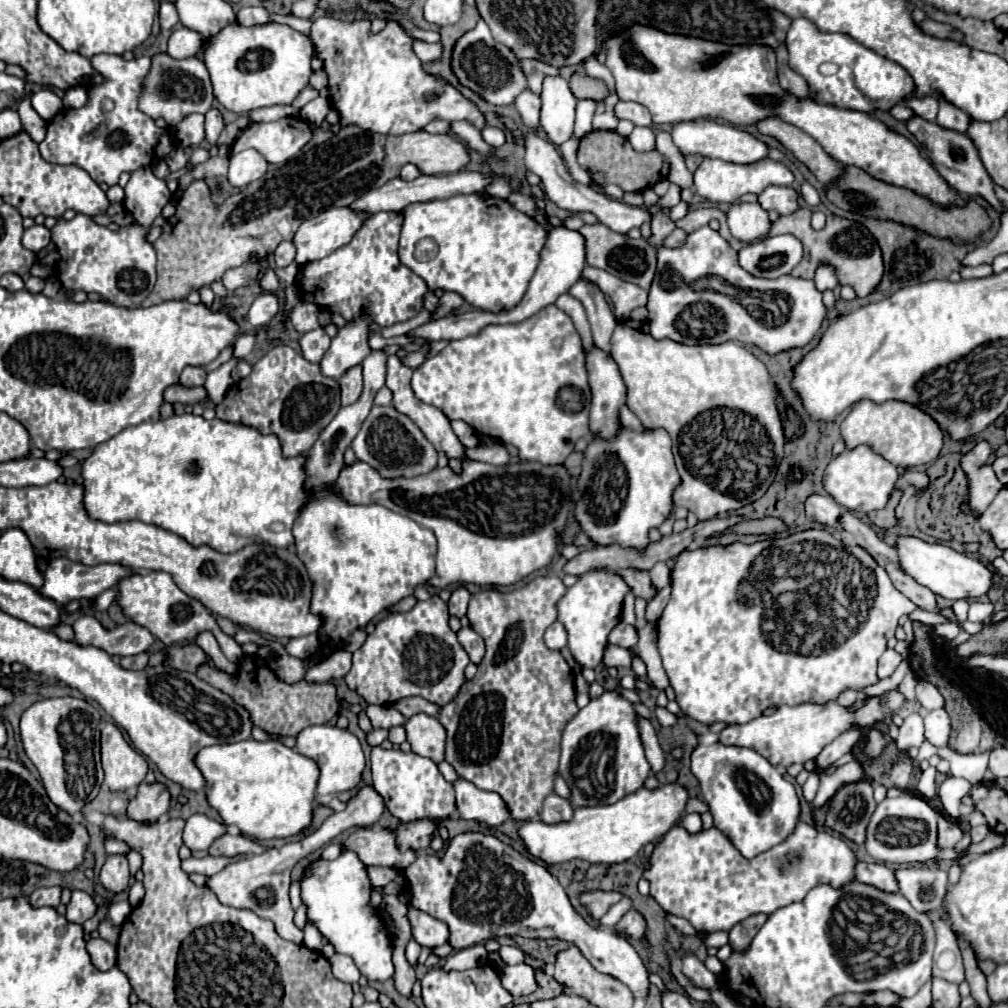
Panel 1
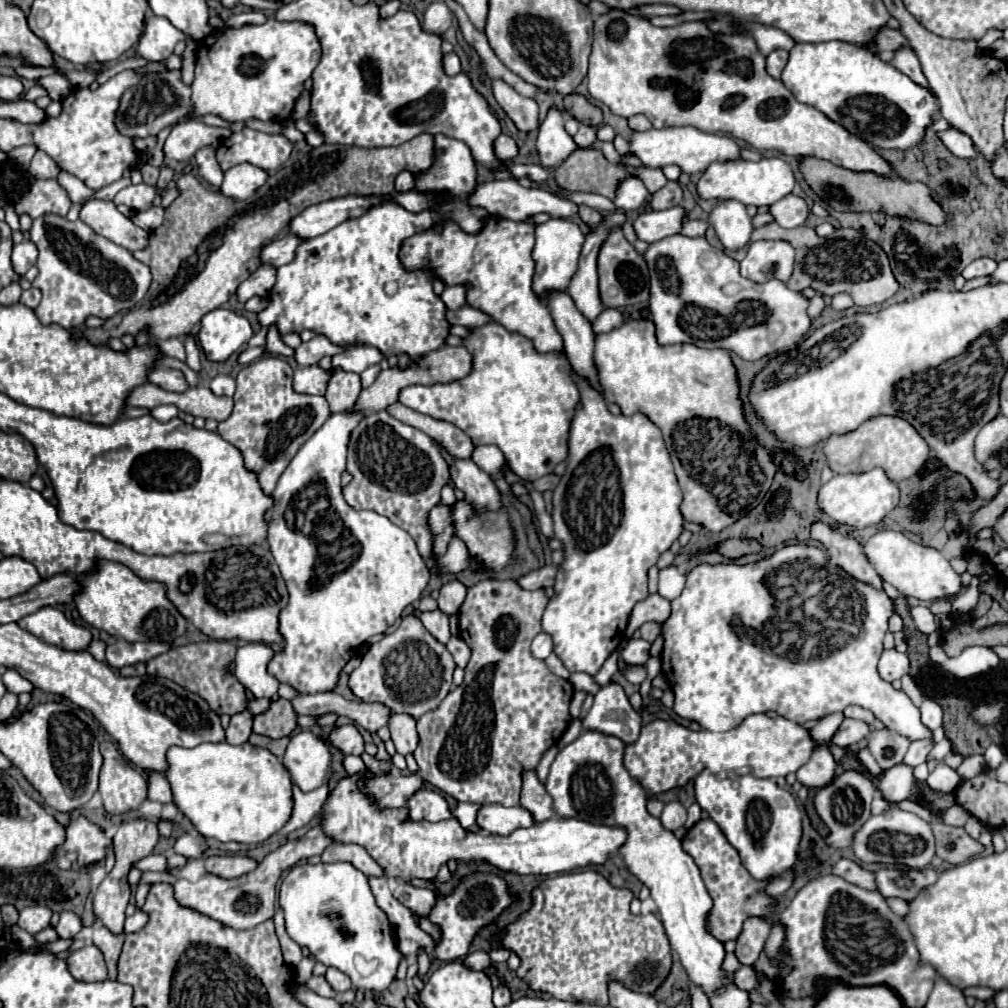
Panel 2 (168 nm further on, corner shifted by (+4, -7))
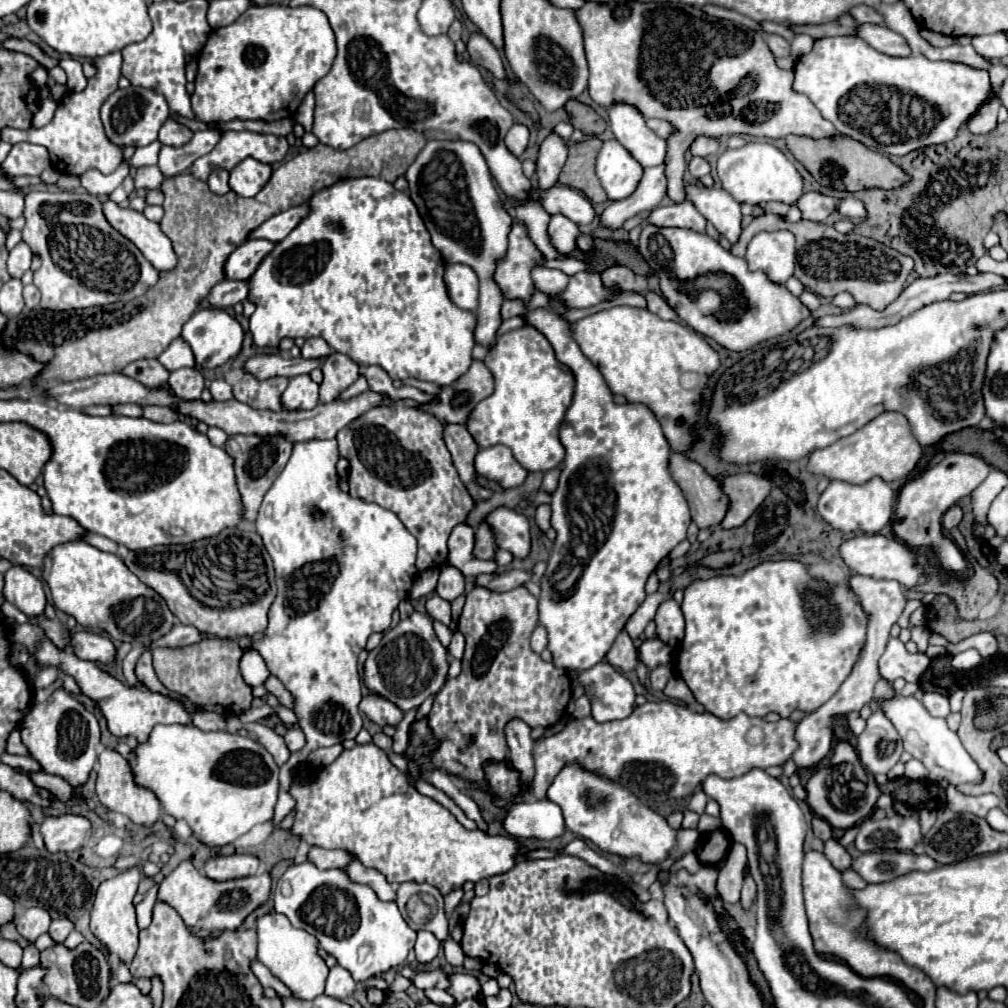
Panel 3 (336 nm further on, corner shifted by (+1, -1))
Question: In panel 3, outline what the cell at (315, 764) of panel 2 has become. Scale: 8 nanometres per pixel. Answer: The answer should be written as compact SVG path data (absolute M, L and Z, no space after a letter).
M291 727L291 729L287 731L287 735L285 735L285 743L287 743L289 751L295 753L295 751L299 751L299 749L305 747L305 735L301 733L301 729Z

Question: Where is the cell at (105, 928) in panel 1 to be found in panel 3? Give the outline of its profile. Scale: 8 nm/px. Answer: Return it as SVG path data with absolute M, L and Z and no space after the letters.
M117 961L117 963L113 965L113 977L115 977L115 981L119 981L119 983L129 983L129 981L131 981L129 967L127 967L123 961Z

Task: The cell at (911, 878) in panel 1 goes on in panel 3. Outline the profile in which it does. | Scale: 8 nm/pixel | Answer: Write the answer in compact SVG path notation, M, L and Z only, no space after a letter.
M873 851L863 853L853 861L853 871L857 871L867 883L881 883L881 881L893 881L893 877L901 877L911 871L931 871L937 863L929 855L915 855L915 853L899 853L899 851Z

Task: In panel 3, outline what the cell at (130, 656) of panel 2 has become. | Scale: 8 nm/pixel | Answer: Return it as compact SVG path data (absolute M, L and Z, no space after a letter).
M177 623L167 635L153 641L149 645L149 649L155 649L155 647L183 647L183 645L193 645L193 643L199 643L199 641L201 641L201 633L193 625Z

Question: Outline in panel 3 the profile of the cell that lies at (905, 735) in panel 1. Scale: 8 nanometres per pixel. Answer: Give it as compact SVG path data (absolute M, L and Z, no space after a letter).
M877 709L857 739L857 751L869 773L887 773L901 757L903 745L893 723Z

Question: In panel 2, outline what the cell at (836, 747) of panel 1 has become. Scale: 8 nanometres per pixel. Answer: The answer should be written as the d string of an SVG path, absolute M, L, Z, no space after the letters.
M844 719L842 725L840 725L840 729L838 729L838 735L834 735L832 743L836 743L838 747L852 747L860 739L868 737L868 733L870 733L870 727L864 721Z

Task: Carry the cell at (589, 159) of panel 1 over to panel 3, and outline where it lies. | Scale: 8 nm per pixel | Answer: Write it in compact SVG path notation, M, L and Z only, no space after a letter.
M587 137L585 141L573 143L569 147L567 163L559 175L559 183L581 191L593 203L605 201L605 191L595 175L595 159L601 151L603 141L599 137Z

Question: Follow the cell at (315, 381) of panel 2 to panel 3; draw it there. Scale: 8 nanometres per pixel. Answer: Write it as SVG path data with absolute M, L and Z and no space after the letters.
M295 375L289 379L289 387L283 393L285 409L313 409L319 403L319 385L305 375Z

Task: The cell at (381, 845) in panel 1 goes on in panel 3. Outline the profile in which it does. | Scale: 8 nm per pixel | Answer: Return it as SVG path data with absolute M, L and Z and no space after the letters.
M311 847L309 849L309 861L315 863L319 869L333 869L333 867L345 867L355 857L351 853L345 853L343 849L323 849L323 847Z

